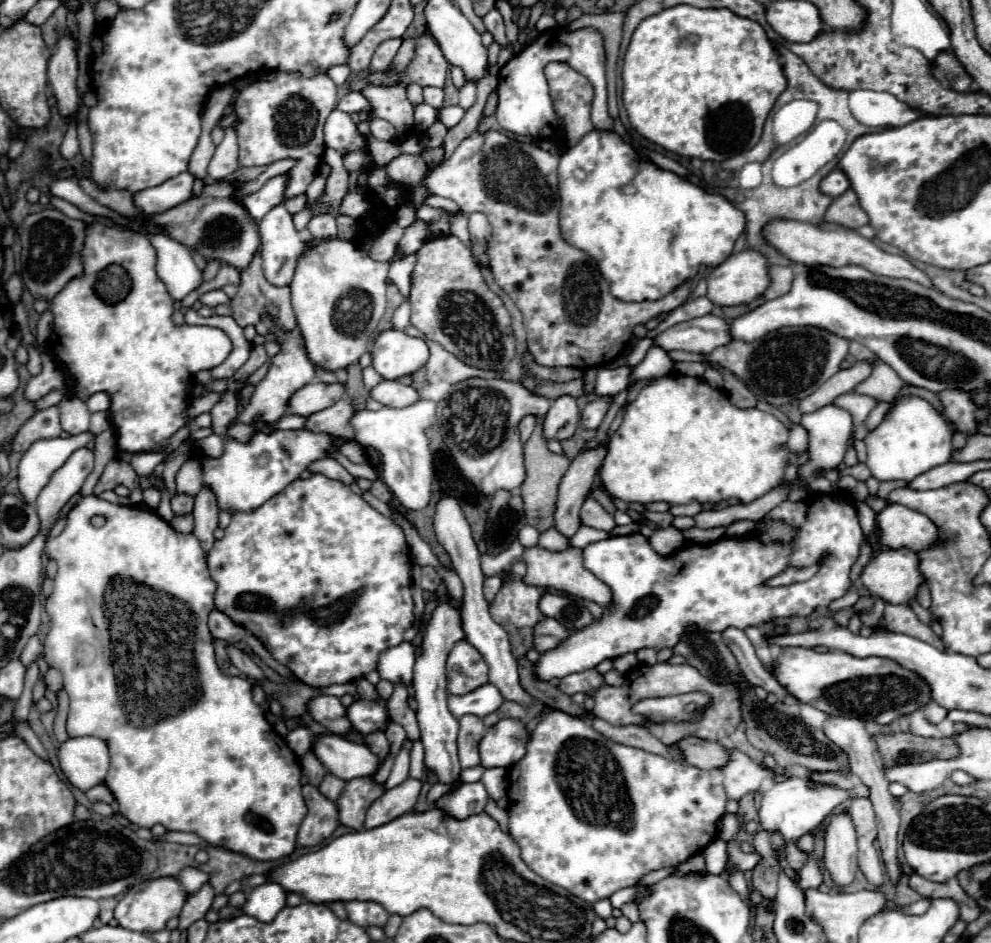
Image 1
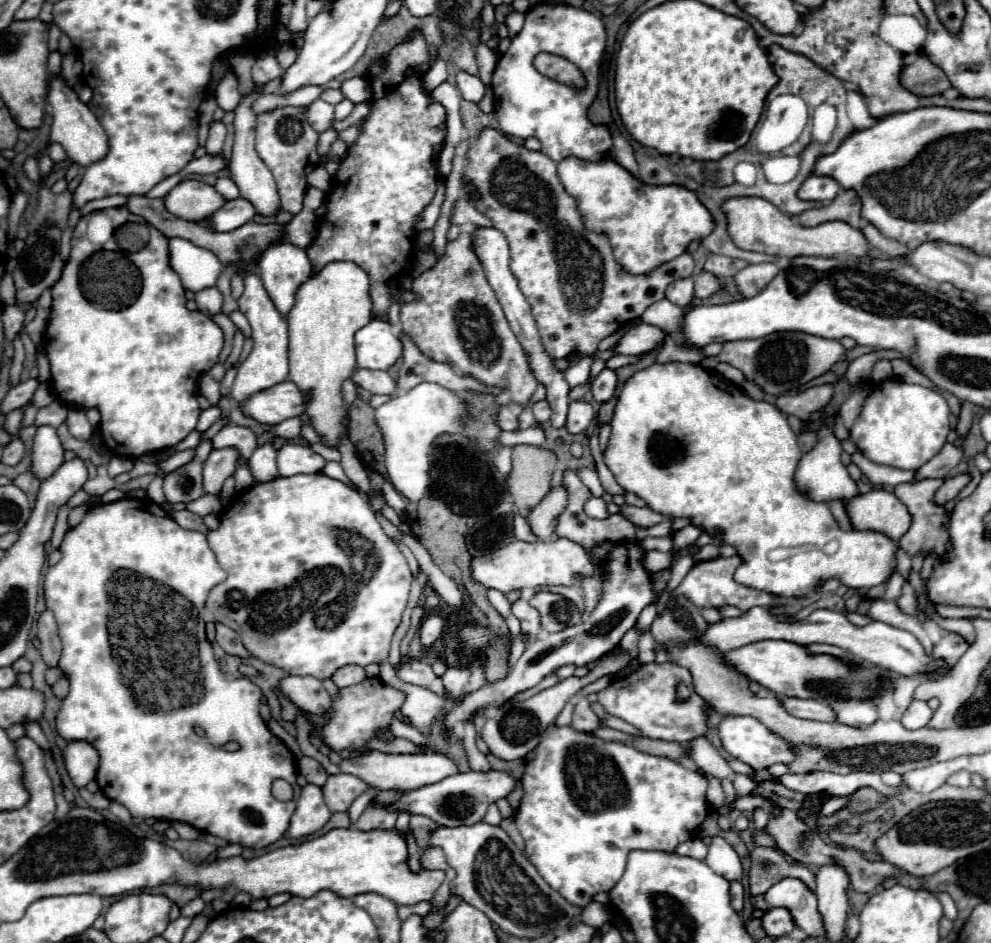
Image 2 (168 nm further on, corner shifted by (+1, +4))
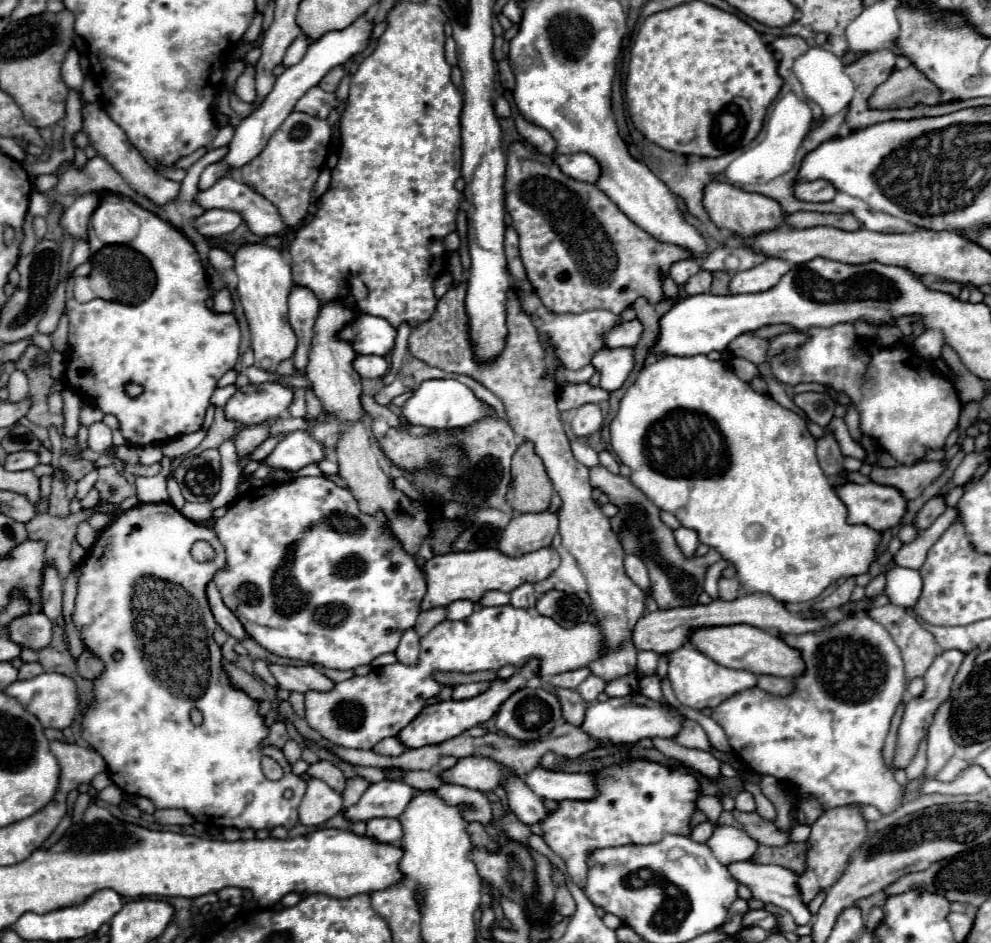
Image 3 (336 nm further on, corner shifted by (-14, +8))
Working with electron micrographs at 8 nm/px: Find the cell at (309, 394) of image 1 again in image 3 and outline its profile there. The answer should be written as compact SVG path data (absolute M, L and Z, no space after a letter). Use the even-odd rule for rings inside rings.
M278 382L246 384L226 404L226 418L242 424L278 420L294 402L294 390Z

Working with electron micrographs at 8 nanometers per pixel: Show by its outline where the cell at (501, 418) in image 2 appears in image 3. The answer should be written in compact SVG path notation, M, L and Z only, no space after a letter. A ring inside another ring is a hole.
M454 378L422 382L420 388L412 394L412 398L406 400L406 404L400 410L402 410L402 416L410 424L420 424L430 430L466 428L466 426L476 424L486 418L498 418L492 406L488 406L486 402L480 402L480 398L476 398L468 386L464 386L462 382L458 382Z

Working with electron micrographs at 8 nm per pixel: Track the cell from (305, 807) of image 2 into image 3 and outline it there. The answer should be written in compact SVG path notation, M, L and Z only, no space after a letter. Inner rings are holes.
M312 778L308 782L308 790L300 804L300 822L304 826L320 826L338 812L342 812L342 796L332 790L326 782Z

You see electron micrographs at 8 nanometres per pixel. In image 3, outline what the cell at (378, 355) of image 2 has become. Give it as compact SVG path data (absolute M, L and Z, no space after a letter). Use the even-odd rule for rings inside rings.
M360 316L354 324L348 324L340 338L354 342L354 350L358 354L376 354L386 356L394 350L398 330L384 318L378 316Z

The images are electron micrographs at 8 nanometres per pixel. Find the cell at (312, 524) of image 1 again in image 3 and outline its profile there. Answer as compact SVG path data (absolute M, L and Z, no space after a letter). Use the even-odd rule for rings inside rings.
M304 476L304 478L292 478L288 482L272 482L260 488L252 488L246 496L238 498L238 502L228 508L226 516L216 520L214 530L226 548L226 562L228 562L226 570L220 570L216 574L216 586L222 594L222 600L246 626L248 634L260 646L264 646L268 652L276 656L318 664L322 668L354 670L356 666L370 664L374 658L386 652L394 652L400 642L400 634L404 634L404 630L414 628L416 624L416 618L420 614L420 598L424 598L424 574L420 574L414 556L410 556L404 550L404 546L400 546L400 542L396 542L396 538L392 538L388 530L384 530L384 522L380 522L380 518L372 518L372 514L360 512L358 502L356 498L352 498L352 492L348 488L334 484L328 478Z

